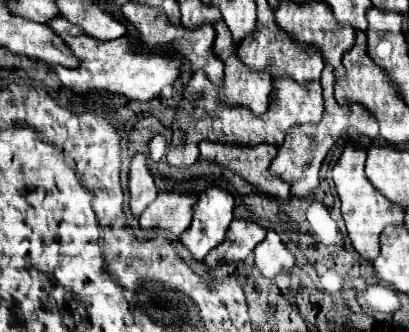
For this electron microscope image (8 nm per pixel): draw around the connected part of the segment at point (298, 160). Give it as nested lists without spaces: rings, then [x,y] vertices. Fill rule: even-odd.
[[[331,67],[323,69],[321,87],[323,87],[323,95],[325,95],[323,119],[319,123],[315,123],[315,125],[307,123],[307,125],[291,127],[291,131],[287,131],[287,139],[283,141],[283,147],[279,147],[279,153],[273,159],[273,163],[271,163],[271,171],[273,173],[279,173],[287,181],[291,181],[291,195],[295,195],[295,197],[307,197],[313,189],[319,187],[321,163],[323,163],[327,151],[339,139],[341,131],[347,131],[349,127],[353,127],[353,129],[359,129],[359,133],[367,135],[369,139],[377,139],[379,137],[379,123],[377,123],[377,119],[373,119],[373,115],[363,105],[351,103],[351,101],[347,101],[345,105],[339,105],[335,101],[335,97],[333,97],[333,73],[331,73]]]

